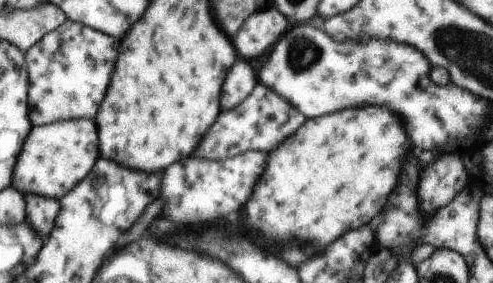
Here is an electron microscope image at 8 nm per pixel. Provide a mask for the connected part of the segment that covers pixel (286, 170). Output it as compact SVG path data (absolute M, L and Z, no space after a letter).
M387 107L343 109L325 117L307 119L295 135L269 153L265 177L255 185L253 199L243 207L243 221L263 235L265 241L289 241L299 237L303 241L315 241L319 247L327 247L343 233L361 227L379 215L379 209L387 203L395 185L399 185L409 153L411 139L405 133L401 117Z

